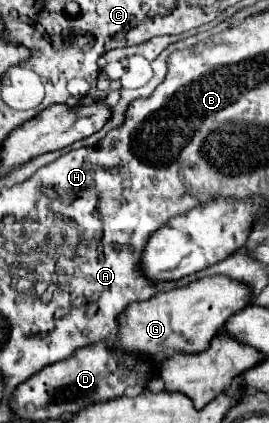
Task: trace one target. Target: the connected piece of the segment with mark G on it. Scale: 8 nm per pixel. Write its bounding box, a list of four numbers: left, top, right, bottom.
[112,274,250,354]

